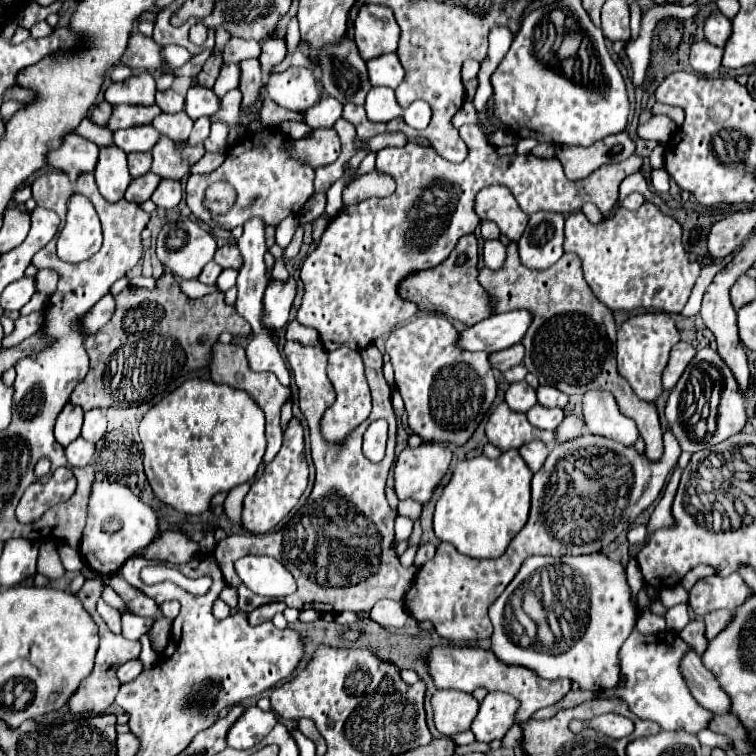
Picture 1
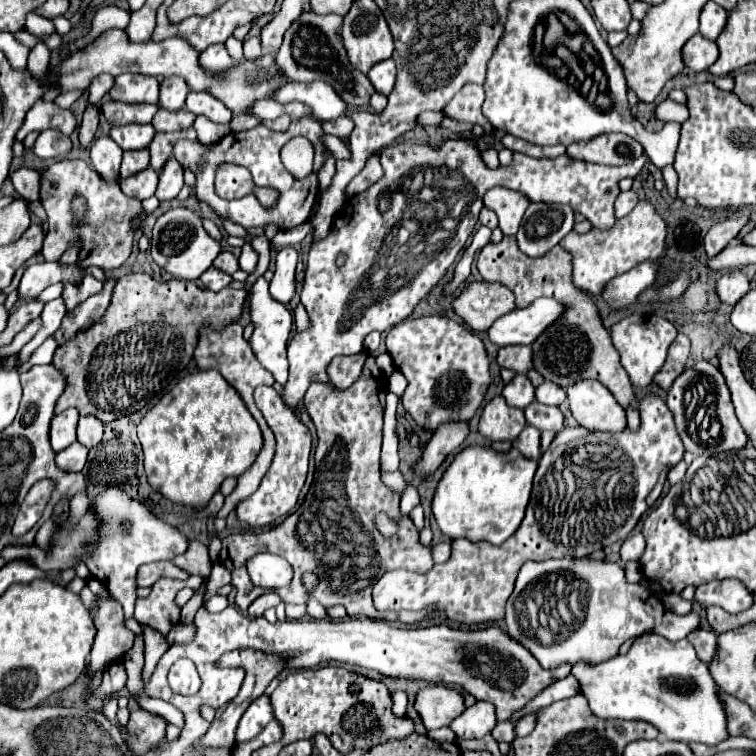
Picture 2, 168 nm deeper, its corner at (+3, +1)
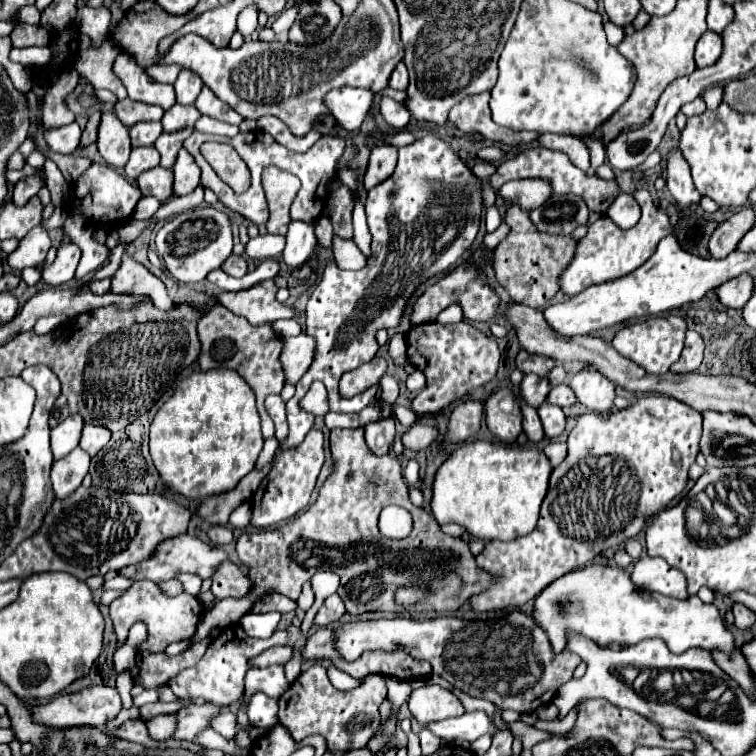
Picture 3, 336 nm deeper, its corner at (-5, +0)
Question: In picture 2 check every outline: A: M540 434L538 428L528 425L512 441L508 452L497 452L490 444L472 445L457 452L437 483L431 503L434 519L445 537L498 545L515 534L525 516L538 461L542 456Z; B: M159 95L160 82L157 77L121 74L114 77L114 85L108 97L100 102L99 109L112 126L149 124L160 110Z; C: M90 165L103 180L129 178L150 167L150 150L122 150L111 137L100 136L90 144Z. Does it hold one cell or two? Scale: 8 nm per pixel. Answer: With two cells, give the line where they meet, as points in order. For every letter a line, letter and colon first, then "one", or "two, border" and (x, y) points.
A: two, border (512, 447), (526, 457), (538, 460)
B: two, border (107, 97), (118, 101), (148, 102), (157, 105)
C: two, border (124, 150), (121, 153), (118, 171), (120, 178)

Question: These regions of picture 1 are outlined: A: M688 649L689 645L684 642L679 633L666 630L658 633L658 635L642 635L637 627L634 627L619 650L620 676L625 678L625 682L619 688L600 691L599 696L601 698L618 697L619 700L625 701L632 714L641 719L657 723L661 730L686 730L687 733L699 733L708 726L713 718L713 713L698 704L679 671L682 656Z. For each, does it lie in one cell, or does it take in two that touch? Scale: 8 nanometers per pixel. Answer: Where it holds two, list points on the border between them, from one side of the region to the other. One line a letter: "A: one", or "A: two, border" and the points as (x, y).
A: one

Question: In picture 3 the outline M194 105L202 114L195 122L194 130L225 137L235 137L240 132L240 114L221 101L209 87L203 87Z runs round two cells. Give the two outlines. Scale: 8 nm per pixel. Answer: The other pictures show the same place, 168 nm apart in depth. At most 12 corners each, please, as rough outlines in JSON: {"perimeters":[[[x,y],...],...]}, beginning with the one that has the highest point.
{"perimeters":[[[203,87],[194,105],[202,115],[241,125],[235,109]],[[205,115],[195,122],[194,130],[235,137],[239,126],[229,125]]]}

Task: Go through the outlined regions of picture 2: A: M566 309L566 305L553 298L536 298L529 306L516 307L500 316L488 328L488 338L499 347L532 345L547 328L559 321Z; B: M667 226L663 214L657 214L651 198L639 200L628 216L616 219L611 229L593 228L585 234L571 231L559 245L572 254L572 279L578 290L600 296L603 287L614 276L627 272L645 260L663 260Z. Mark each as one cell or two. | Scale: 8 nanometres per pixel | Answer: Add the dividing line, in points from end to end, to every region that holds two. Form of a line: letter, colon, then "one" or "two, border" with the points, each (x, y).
A: one
B: one

